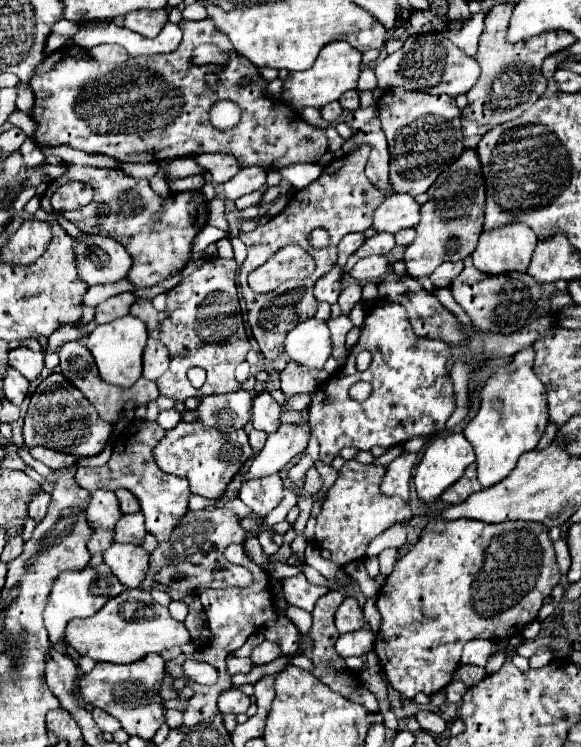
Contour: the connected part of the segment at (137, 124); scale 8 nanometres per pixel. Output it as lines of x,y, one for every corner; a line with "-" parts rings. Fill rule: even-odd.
211,18
189,22
181,20
183,37
177,52
155,54
155,56
133,56
121,64
99,64
89,56
87,50
67,44
59,52
45,56
45,60
35,68
29,88
35,94
35,104
31,110
31,120
37,124
33,142
37,146
71,146
87,154
105,154
119,162
163,162
173,158
187,158
211,152
223,152
235,156
243,166
261,166
265,170
279,170
297,162
317,162
327,152
327,136
321,128
307,124
291,106
279,98
267,98
267,82
259,76
257,66
247,58
235,54
231,42
223,32
211,24
-
199,44
217,44
229,52
227,66
193,66
189,64
191,52
-
217,74
219,82
215,88
207,86
205,76
-
243,80
249,80
243,84
-
219,100
231,100
241,108
241,122
231,130
217,130
209,122
209,110

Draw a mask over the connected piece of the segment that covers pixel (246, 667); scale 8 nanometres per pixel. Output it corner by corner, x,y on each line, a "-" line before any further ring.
231,654
227,658
227,670
229,674
237,674
237,672
249,672
253,668
251,660
249,658
237,658
235,654

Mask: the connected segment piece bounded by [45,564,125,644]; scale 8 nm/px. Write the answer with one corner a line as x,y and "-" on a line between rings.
107,564
93,566
93,568
83,568
83,570
77,570
77,572
71,572
71,570
63,572
57,578
57,582
53,584
53,590
49,594
47,608
45,608
45,626
47,626
47,632
49,632
51,644
57,644
57,642
65,640
65,626
67,626
69,620
73,620
73,618
89,618
91,614
99,612
107,604
107,600
121,594
123,590
125,588
111,574

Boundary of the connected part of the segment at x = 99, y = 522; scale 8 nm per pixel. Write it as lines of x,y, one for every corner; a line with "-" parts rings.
95,490
91,494
91,502
87,506
87,520
91,522
95,534
89,540
87,548
91,554
103,554
115,540
113,540
113,528
115,522
123,516
115,492
103,492

